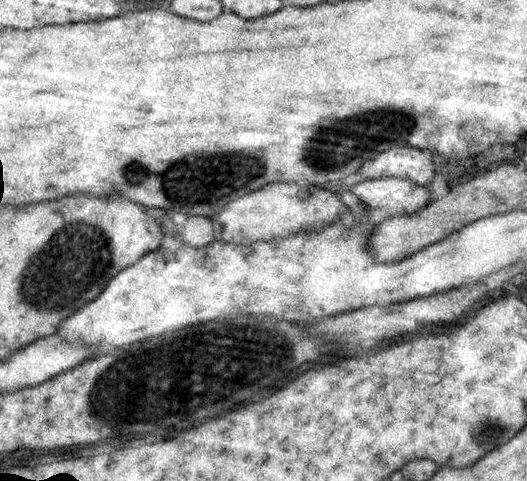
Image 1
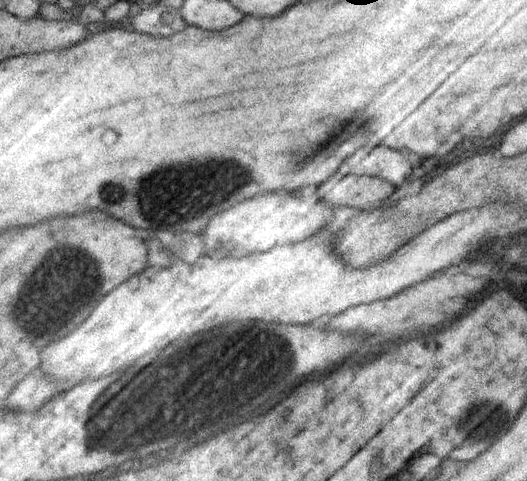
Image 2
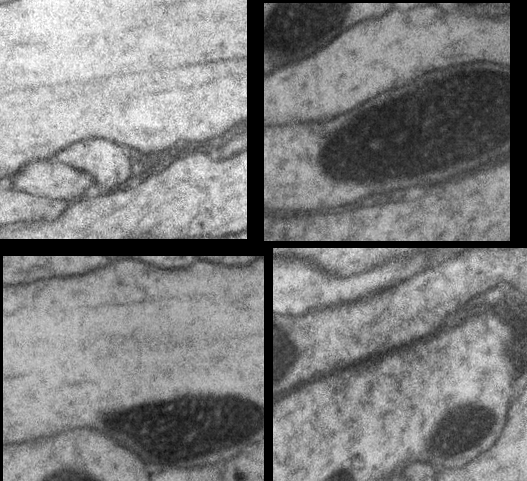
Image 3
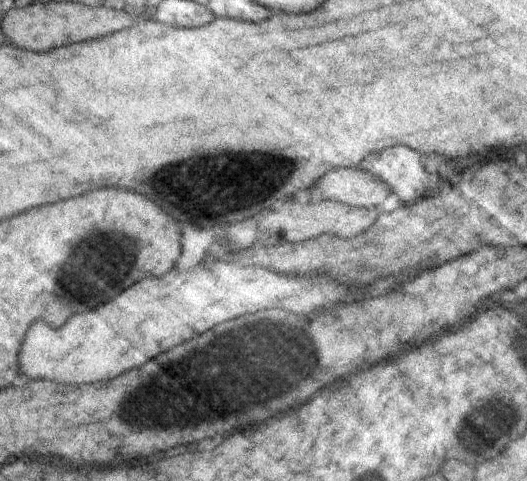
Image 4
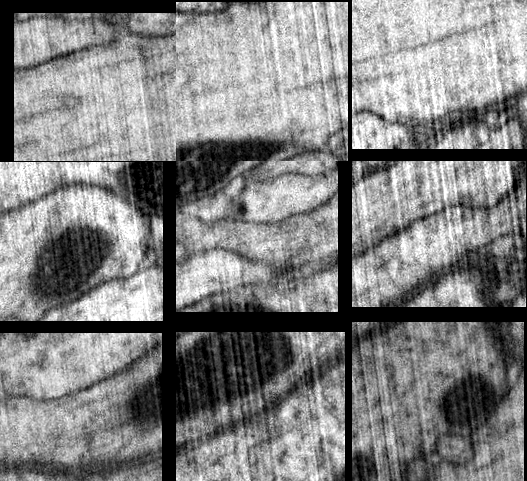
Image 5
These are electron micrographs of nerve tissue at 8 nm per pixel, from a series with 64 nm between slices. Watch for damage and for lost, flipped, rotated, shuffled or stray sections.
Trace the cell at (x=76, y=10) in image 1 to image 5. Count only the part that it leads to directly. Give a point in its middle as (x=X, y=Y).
(x=18, y=45)

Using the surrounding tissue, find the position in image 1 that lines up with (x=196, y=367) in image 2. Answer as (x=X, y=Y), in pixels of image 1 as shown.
(x=204, y=352)

